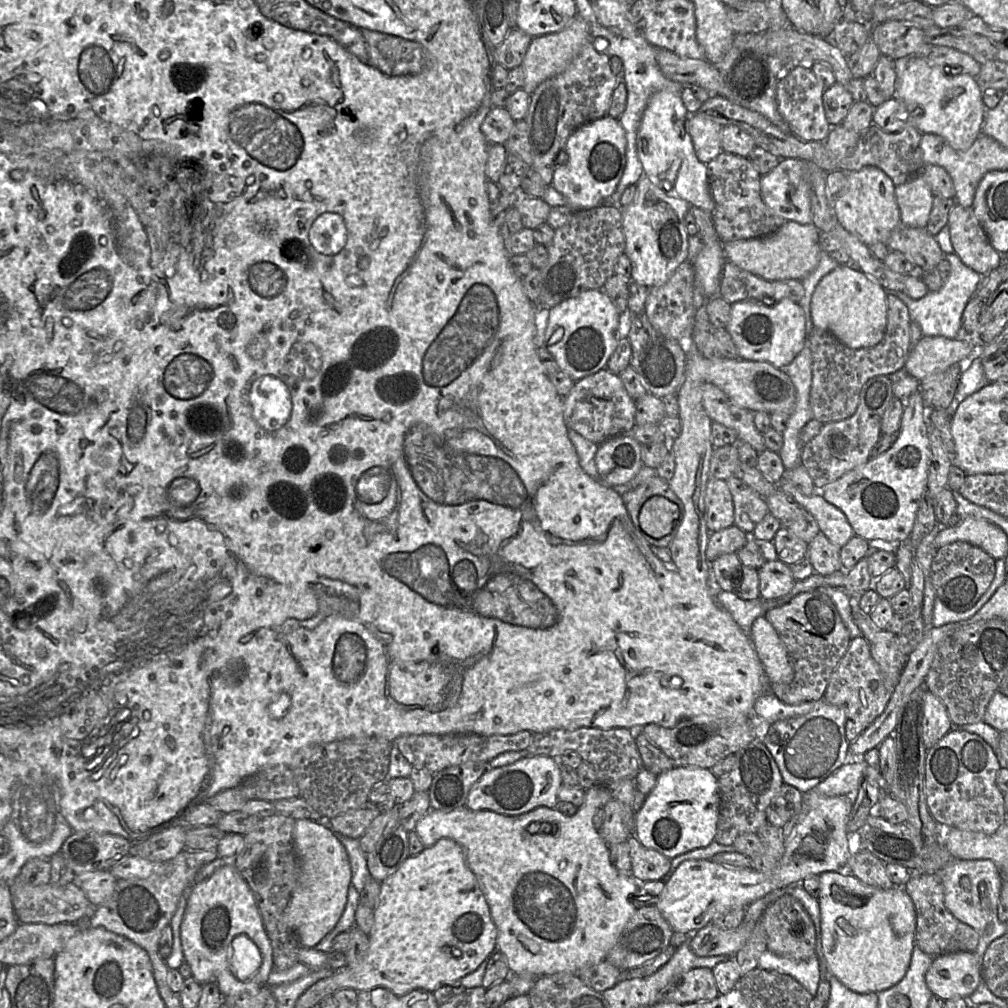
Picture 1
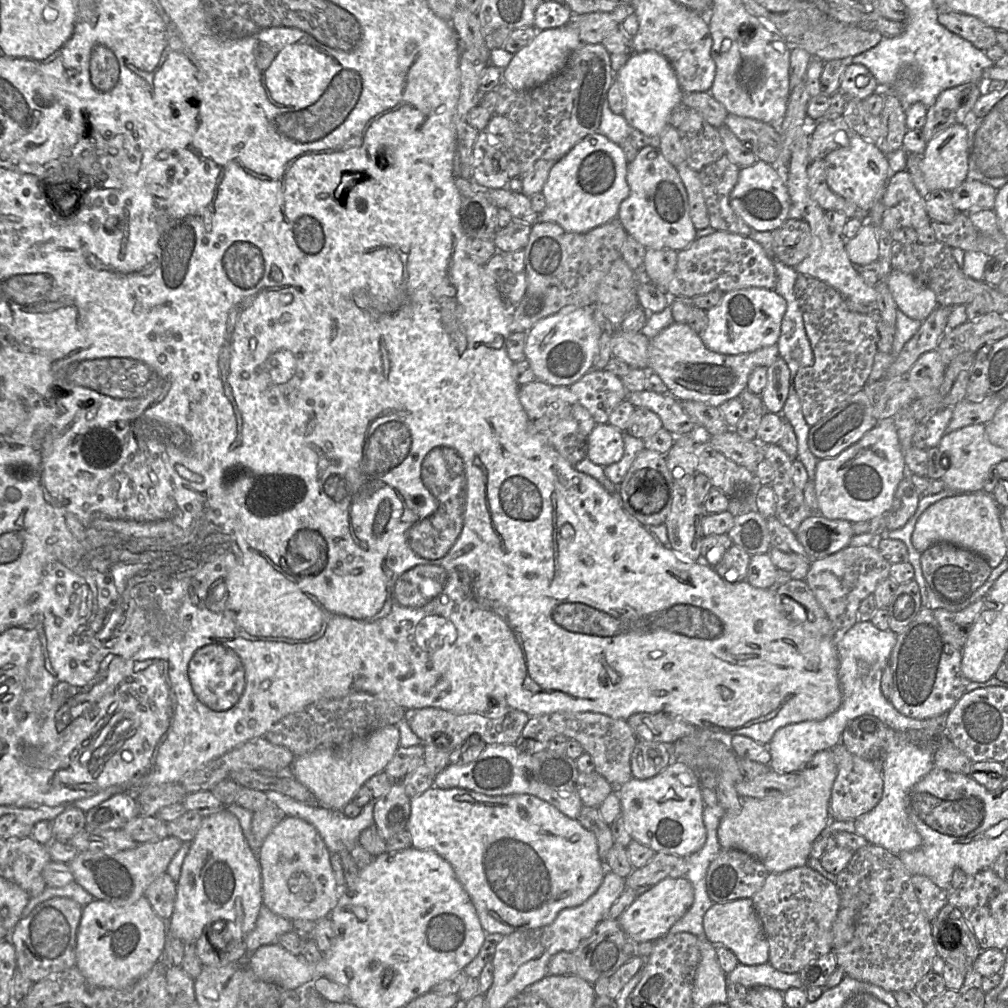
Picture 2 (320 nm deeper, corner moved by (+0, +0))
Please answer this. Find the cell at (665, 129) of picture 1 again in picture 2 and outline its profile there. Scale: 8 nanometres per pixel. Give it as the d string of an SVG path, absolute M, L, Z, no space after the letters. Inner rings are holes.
M655 51L635 52L615 74L624 96L622 115L635 130L649 137L659 137L670 125L673 109L682 104L683 90L669 61Z

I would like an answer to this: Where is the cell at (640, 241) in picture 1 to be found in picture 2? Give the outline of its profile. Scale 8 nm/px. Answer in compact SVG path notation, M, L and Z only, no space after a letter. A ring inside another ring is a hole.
M648 145L628 163L629 196L619 206L618 220L628 236L647 249L687 248L695 239L697 229L690 218L688 194L676 168L670 164L659 147Z

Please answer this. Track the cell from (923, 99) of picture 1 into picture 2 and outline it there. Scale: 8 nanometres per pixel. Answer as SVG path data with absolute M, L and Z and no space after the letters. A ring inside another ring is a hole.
M953 125L934 136L921 156L920 169L930 189L953 191L967 178L967 129Z

